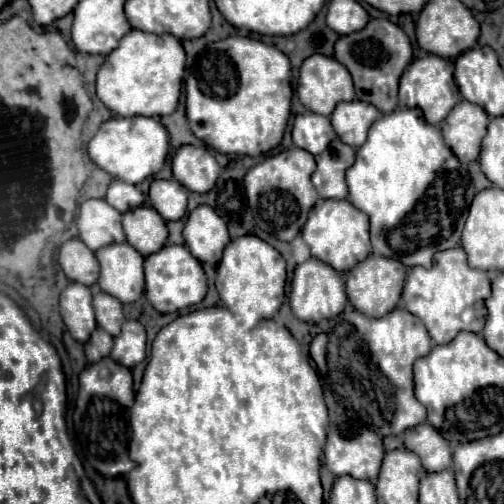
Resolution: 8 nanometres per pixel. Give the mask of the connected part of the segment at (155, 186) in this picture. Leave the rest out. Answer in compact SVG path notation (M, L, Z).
M153 180L149 202L165 222L181 220L187 210L187 190L177 180Z

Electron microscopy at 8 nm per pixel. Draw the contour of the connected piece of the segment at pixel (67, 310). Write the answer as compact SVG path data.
M71 282L61 292L59 312L61 312L61 318L67 330L77 342L87 342L91 332L97 328L91 300L93 300L91 288L77 284L77 282Z

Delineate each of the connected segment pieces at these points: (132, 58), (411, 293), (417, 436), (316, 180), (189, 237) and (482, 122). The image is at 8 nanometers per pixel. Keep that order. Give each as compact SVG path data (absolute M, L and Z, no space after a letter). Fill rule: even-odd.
M133 30L105 58L97 74L97 96L117 116L165 116L177 108L183 72L185 50L175 36Z
M457 246L445 252L437 252L431 268L411 268L403 288L403 306L423 322L435 344L449 344L449 340L453 340L453 336L457 336L457 332L461 330L475 334L483 330L487 318L483 300L489 296L491 282L487 272L469 268L465 250Z
M419 424L405 432L405 448L421 458L427 472L447 470L453 464L447 440L431 424Z
M333 140L329 148L317 156L317 170L313 172L313 184L321 198L343 200L347 198L345 170L355 162L355 150L343 144L341 140Z
M199 206L189 214L183 230L185 246L199 262L217 266L223 248L229 244L229 232L223 218L209 206Z
M467 100L459 102L453 112L439 124L445 144L453 150L463 166L477 160L481 150L481 140L487 132L489 116L483 108L469 104Z

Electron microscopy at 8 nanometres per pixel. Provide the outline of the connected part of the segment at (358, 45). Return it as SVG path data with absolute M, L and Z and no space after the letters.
M379 18L379 20L371 20L361 32L353 32L353 36L341 36L335 42L335 58L341 64L345 64L345 68L351 72L355 94L359 100L373 104L383 114L393 112L397 108L399 76L413 58L411 42L397 24Z

